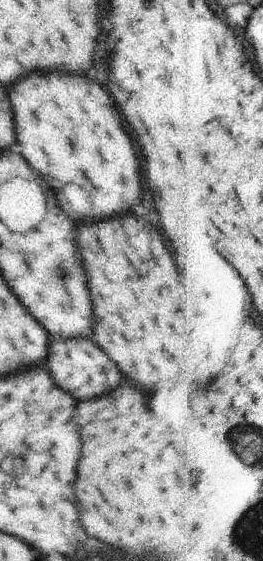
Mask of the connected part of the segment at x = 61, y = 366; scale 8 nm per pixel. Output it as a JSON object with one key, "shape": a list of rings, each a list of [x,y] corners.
{"shape":[[[88,336],[85,338],[54,338],[50,345],[48,365],[50,365],[50,373],[56,385],[70,391],[76,399],[90,399],[110,389],[116,389],[122,379],[122,375],[118,375],[118,365],[112,363],[112,359],[108,359],[108,355]]]}

